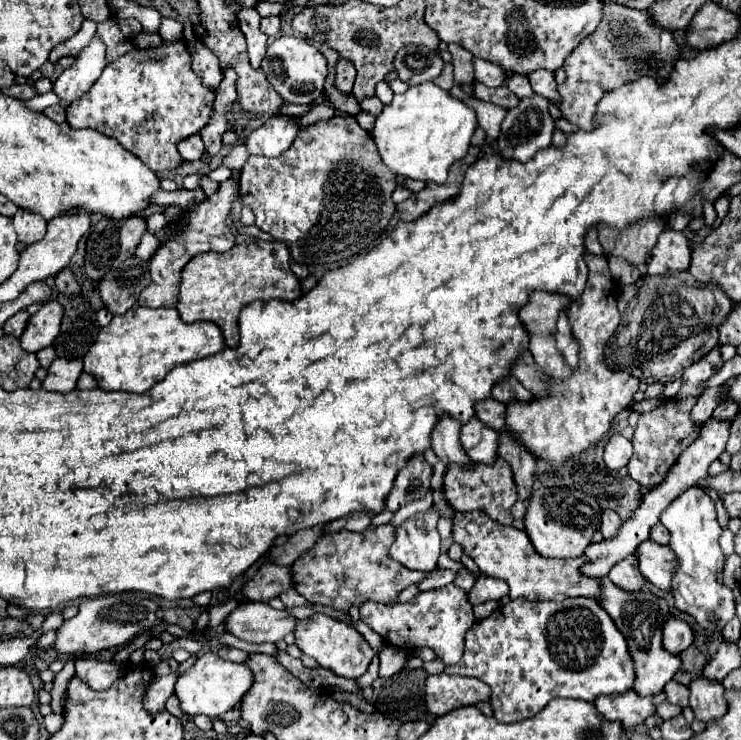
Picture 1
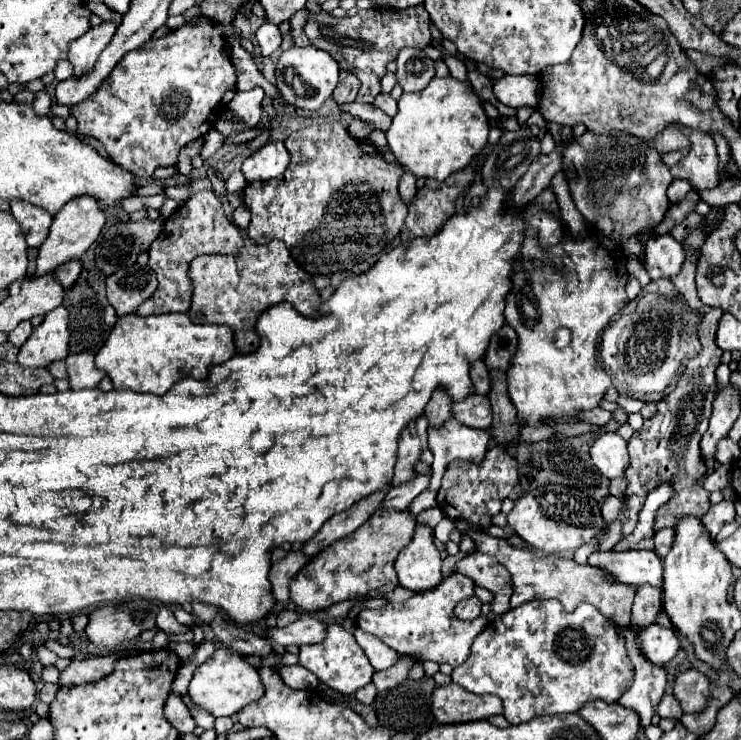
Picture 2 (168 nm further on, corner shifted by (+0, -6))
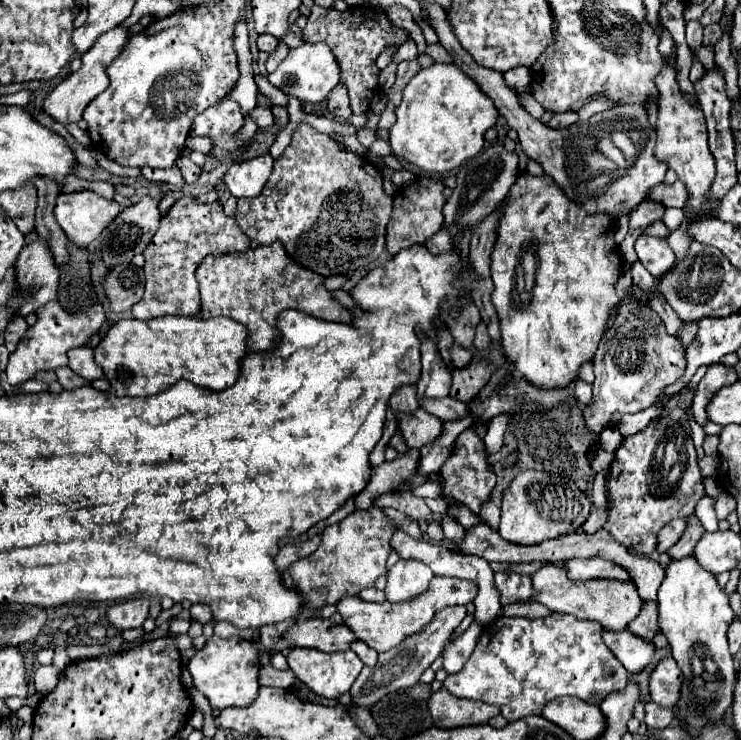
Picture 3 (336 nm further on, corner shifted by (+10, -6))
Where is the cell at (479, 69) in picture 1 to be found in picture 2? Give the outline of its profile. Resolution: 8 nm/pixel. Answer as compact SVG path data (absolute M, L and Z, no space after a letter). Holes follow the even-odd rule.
M524 74L524 76L504 76L492 82L494 96L512 108L520 106L538 106L540 98L540 80L538 76Z

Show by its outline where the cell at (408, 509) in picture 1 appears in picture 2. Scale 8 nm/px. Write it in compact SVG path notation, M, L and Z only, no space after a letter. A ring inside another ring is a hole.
M458 420L446 422L442 430L428 430L428 448L434 454L434 466L432 466L434 474L430 478L428 490L440 486L440 478L444 476L452 460L482 464L488 446L490 446L488 430L470 428Z

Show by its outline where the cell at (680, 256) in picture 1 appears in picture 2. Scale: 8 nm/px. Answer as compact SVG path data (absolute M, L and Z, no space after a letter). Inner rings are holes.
M668 234L658 236L656 240L648 240L644 254L646 254L644 268L652 280L672 278L682 270L682 264L686 260L684 246Z

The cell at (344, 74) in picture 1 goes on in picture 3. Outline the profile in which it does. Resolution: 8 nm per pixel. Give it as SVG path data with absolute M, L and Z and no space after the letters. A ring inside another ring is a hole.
M344 84L336 86L336 90L332 90L332 94L328 94L328 110L334 116L340 116L344 120L348 120L352 116L350 102L348 102L348 90Z

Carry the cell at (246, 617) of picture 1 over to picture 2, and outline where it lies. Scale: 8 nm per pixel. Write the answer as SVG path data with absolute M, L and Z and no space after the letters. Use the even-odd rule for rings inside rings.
M302 616L300 620L284 626L284 628L268 628L264 632L264 638L270 642L276 642L280 646L302 646L302 644L314 644L322 642L326 624L312 616Z

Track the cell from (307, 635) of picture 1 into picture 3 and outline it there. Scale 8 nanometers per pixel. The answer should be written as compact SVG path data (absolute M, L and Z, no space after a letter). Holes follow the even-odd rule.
M294 648L288 654L288 666L290 670L296 674L296 678L300 682L304 682L312 692L316 692L322 698L340 698L342 694L346 694L354 680L358 678L360 670L362 670L362 660L352 652L332 652L332 654L324 654L320 650L312 650L312 648Z

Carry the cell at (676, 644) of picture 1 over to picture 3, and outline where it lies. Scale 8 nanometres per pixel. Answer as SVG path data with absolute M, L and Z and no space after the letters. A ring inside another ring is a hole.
M622 630L620 634L604 632L602 640L630 674L640 672L654 658L654 650L656 650L654 644L644 642L642 638L636 638L630 630Z

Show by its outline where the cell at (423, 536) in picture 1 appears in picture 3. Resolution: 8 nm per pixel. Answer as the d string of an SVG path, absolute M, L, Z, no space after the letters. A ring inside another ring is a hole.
M398 560L388 572L388 586L386 586L386 600L390 602L406 602L414 596L420 596L428 590L432 580L432 570L422 562L412 560Z

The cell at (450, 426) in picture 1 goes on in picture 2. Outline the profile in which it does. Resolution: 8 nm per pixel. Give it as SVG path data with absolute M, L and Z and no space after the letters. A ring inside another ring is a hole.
M436 390L434 398L430 398L430 402L426 404L426 420L430 428L440 428L444 422L448 422L452 416L452 402L450 398L446 398L444 390Z

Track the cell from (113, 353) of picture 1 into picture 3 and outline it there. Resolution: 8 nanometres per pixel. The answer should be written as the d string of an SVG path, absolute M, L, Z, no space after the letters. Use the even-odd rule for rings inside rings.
M164 316L154 318L152 322L140 322L140 320L120 320L116 322L104 340L98 344L96 362L104 368L104 376L112 384L112 390L118 396L154 396L164 390L168 390L178 380L190 380L192 384L206 388L206 390L226 390L232 386L232 382L240 376L240 362L248 352L246 346L248 330L240 326L240 322L232 322L232 318L184 318L184 316Z

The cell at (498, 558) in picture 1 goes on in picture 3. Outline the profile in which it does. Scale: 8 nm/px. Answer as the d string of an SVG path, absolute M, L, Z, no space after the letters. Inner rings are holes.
M544 566L536 574L532 574L532 584L538 590L538 596L534 596L534 602L546 604L554 612L562 614L574 614L576 618L582 620L596 620L602 624L604 630L624 630L628 622L632 622L640 610L644 600L638 596L638 590L632 580L620 582L620 580L606 580L606 578L596 578L596 580L570 580L566 572L560 566Z

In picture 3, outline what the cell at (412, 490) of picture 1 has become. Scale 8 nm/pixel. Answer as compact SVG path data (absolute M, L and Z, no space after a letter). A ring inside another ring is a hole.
M400 386L390 396L390 410L392 412L414 412L416 408L418 408L416 386Z

